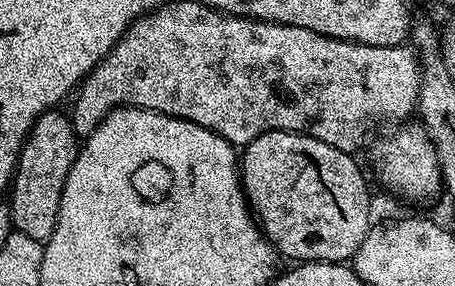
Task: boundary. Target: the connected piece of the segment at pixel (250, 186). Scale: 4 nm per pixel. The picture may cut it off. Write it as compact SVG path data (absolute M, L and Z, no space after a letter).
M264 132L249 144L244 145L239 156L241 170L241 188L245 192L245 199L249 201L250 209L269 243L277 249L282 257L290 256L293 262L324 262L326 264L340 264L352 261L361 248L363 238L371 227L369 220L369 184L361 173L359 165L353 161L354 157L343 150L335 150L335 146L327 146L327 142L319 142L315 138L305 136L301 132Z

